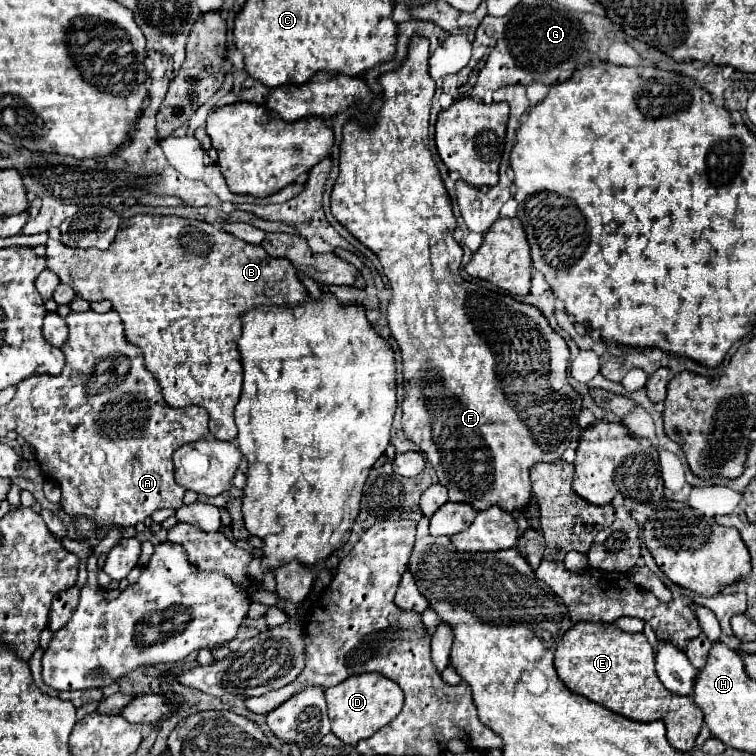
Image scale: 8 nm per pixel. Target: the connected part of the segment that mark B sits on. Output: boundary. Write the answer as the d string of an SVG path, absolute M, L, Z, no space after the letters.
M132 216L122 222L114 244L106 252L96 248L72 250L62 242L48 238L46 268L52 270L60 282L72 286L76 296L88 302L110 300L126 326L126 338L142 348L146 368L160 382L164 400L174 408L190 404L206 408L210 416L210 434L228 442L238 434L234 406L238 404L242 390L242 362L238 352L242 314L260 306L262 296L286 296L290 306L308 300L306 286L298 280L294 266L286 258L270 258L262 246L246 244L212 224L178 216Z

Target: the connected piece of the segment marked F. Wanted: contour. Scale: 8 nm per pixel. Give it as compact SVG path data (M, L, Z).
M418 38L410 42L410 52L406 58L406 64L398 68L396 72L388 72L380 78L380 84L384 88L384 104L378 114L378 122L372 130L362 128L356 122L350 122L344 126L344 140L342 140L342 154L340 154L340 176L332 190L332 214L334 218L356 238L360 240L368 250L372 250L390 280L392 286L392 298L390 298L390 336L400 346L402 356L402 374L404 374L404 402L402 402L402 430L404 436L414 442L420 452L424 452L426 460L436 470L438 482L448 488L448 498L452 502L464 502L470 504L474 510L488 510L490 506L498 506L500 510L514 512L524 510L530 504L532 498L532 486L528 478L528 470L538 462L558 462L564 454L564 450L570 446L572 438L578 434L578 414L582 410L582 398L580 394L568 384L566 378L566 366L570 350L564 342L564 338L554 332L548 324L548 320L542 316L542 312L534 306L516 302L508 294L490 292L486 288L480 288L476 284L470 284L462 280L460 276L460 262L462 262L462 248L452 238L452 232L456 228L456 218L452 214L452 202L444 188L444 182L440 178L440 172L436 168L436 162L432 160L430 146L428 146L428 118L430 118L430 106L434 98L434 80L428 74L428 44L426 40Z

